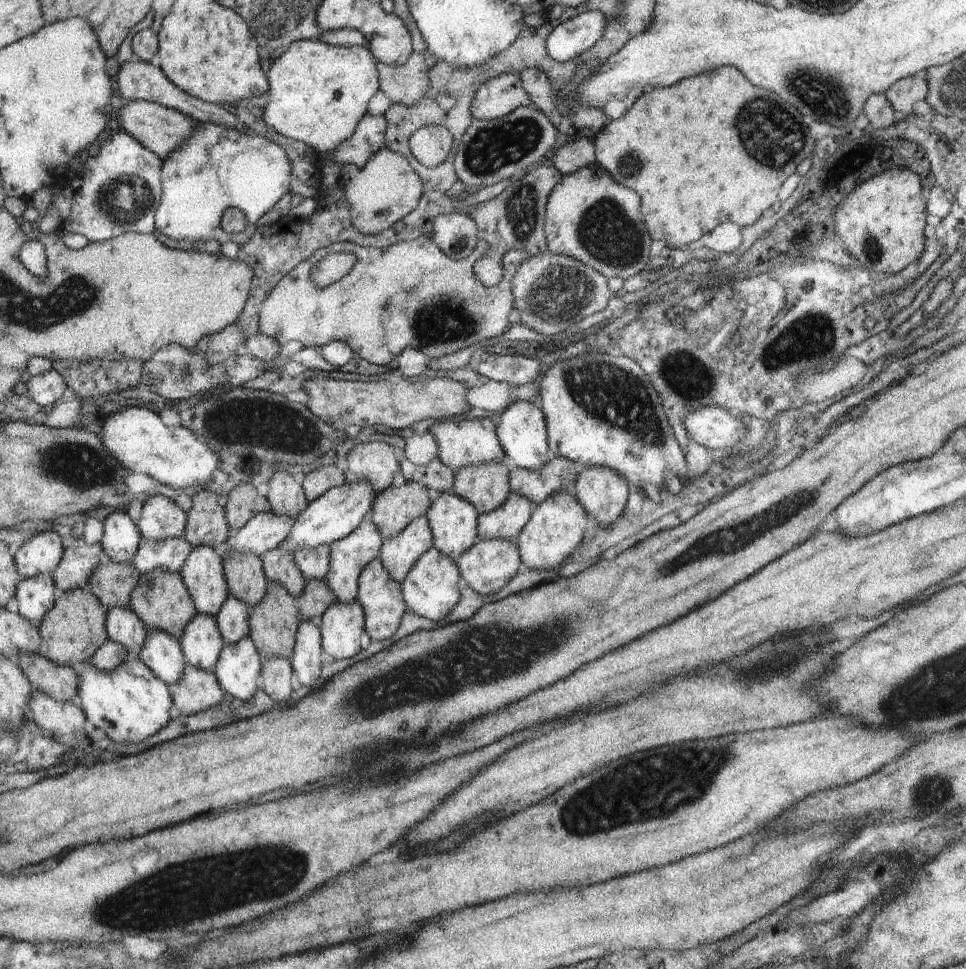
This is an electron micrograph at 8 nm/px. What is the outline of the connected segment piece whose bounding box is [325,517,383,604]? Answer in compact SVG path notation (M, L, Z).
M370 518L364 519L358 528L354 529L346 538L333 542L330 547L330 564L328 574L326 574L325 583L334 592L336 598L342 604L350 604L357 600L358 579L362 568L370 564L372 560L379 558L381 546L383 544L382 535L378 532Z

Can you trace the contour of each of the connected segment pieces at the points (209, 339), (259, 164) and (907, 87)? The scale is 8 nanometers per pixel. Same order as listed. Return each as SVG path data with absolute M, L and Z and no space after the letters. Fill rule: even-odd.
M233 324L200 338L198 344L191 351L192 354L204 352L208 364L220 364L236 353L236 348L240 344L245 344L246 340L247 336L244 336L242 330Z
M199 122L190 132L190 138L174 152L166 156L161 170L161 201L155 212L155 227L160 234L174 240L214 242L221 245L234 242L244 246L254 232L257 222L276 206L284 194L290 193L290 160L286 152L274 142L256 133L238 132L234 128L224 128L212 122ZM238 208L246 218L246 229L240 233L228 234L222 230L220 220L224 210Z
M921 74L906 76L890 84L885 96L901 118L910 116L916 102L924 100L928 94L928 83Z

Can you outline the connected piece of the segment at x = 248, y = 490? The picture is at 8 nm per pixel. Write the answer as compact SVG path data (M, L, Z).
M240 484L228 493L224 510L230 528L237 531L255 514L270 512L271 506L267 498L262 496L254 486Z

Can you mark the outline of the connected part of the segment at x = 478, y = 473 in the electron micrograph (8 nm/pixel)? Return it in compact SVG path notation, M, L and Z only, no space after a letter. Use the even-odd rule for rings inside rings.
M486 462L457 469L454 494L473 504L479 515L492 512L509 497L509 473L508 466L502 462Z

